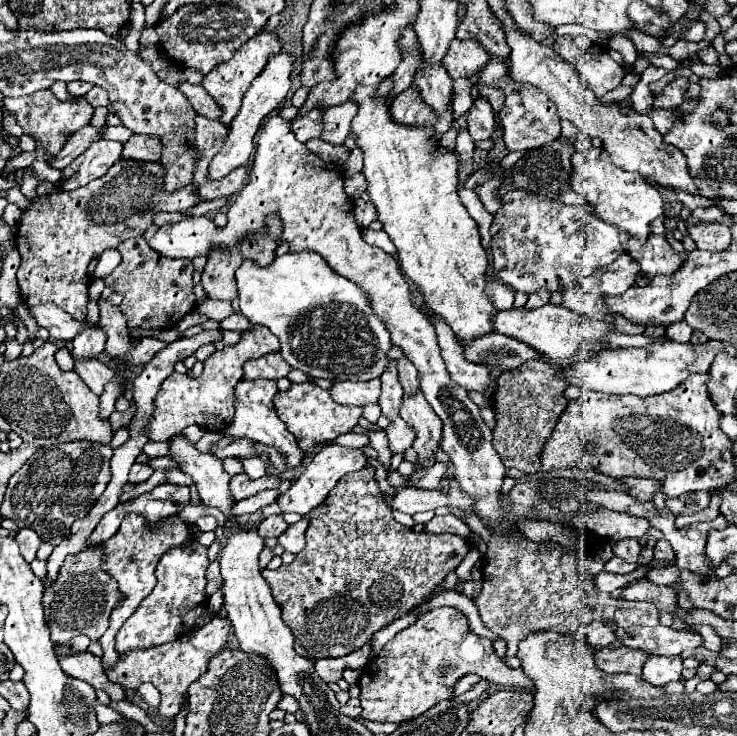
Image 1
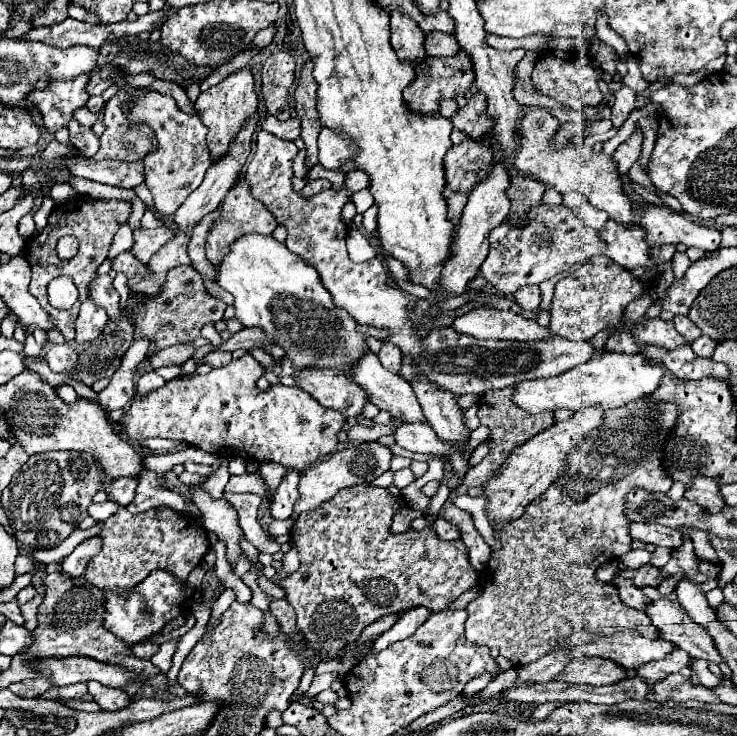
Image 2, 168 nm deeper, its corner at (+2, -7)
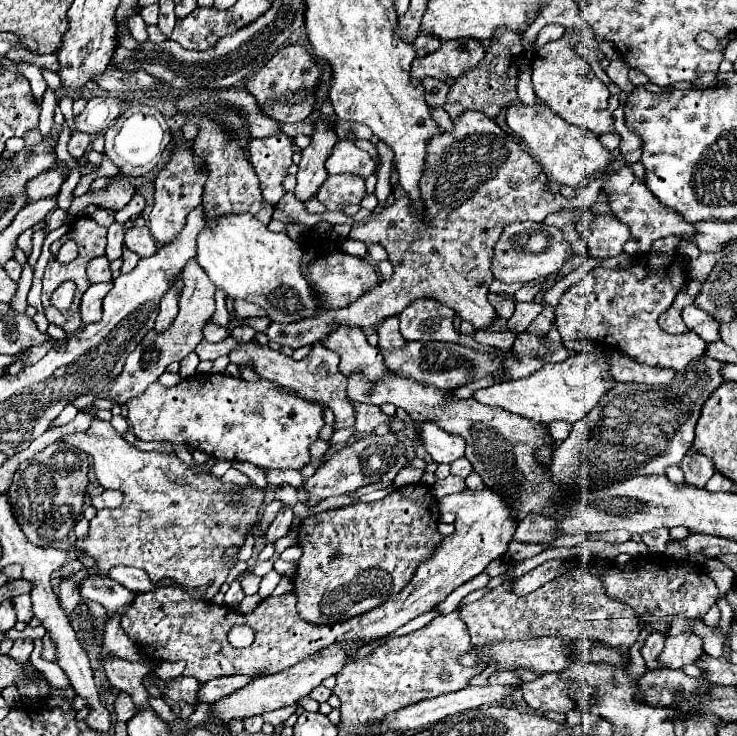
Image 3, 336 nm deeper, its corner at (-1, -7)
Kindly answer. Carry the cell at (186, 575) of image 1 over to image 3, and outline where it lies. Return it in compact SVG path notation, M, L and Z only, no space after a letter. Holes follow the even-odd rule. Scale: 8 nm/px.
M89 575L81 583L81 597L101 603L109 617L115 617L115 615L123 617L127 613L127 607L137 597L137 593L109 577L99 579L95 575Z

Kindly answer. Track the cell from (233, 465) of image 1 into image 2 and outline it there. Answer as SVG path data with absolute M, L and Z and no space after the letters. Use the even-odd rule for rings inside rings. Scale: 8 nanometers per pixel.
M260 473L232 475L228 485L226 485L226 491L230 491L230 493L256 493L262 499L266 499L270 495L270 491L268 491L268 487L264 483L264 477Z

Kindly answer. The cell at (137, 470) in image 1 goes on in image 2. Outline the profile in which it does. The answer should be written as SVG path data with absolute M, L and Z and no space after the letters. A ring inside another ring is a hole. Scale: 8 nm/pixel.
M116 479L104 491L108 495L108 501L112 501L112 503L116 503L120 507L126 507L134 499L136 485L138 485L136 479Z

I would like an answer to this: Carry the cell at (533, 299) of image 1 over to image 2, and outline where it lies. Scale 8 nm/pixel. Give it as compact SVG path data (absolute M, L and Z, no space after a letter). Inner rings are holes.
M526 285L524 289L518 289L514 293L514 301L522 307L522 309L528 309L528 311L534 311L538 309L540 305L540 289L536 285Z

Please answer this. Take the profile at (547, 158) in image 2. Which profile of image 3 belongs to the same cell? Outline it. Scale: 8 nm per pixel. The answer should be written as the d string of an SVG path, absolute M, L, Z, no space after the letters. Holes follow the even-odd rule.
M521 103L509 107L507 125L527 143L531 157L541 165L543 173L559 185L577 187L587 177L593 177L599 169L611 165L611 151L601 145L597 135L567 123L543 103L535 103L533 107L525 107Z

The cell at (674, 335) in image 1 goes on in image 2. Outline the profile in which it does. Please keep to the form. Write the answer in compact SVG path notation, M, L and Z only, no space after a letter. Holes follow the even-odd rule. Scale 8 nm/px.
M676 315L674 319L674 327L680 335L684 335L688 339L688 343L692 343L694 339L698 339L702 335L702 331L688 319L688 315Z

